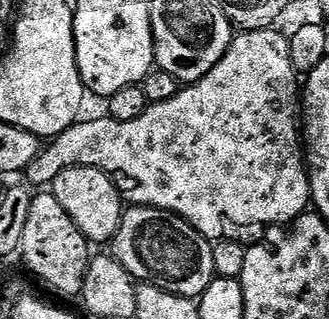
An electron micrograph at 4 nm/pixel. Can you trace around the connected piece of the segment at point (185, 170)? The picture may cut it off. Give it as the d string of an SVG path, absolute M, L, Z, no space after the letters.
M266 29L264 31L241 31L234 34L233 44L223 53L223 61L207 73L199 81L182 86L181 92L171 101L159 101L149 104L149 108L135 121L115 121L108 117L102 119L82 118L80 121L72 123L66 131L59 133L55 138L48 140L42 146L41 151L31 161L27 172L28 182L34 188L48 188L63 173L63 169L68 167L90 167L106 171L109 175L130 179L133 183L141 186L141 195L144 206L161 207L164 211L175 213L189 222L195 230L205 239L216 241L226 238L230 234L232 227L265 227L268 223L272 225L288 225L300 215L306 214L311 207L311 171L307 166L307 155L303 150L303 131L299 126L299 72L291 65L291 53L289 52L289 40L283 34L280 35L277 29Z

